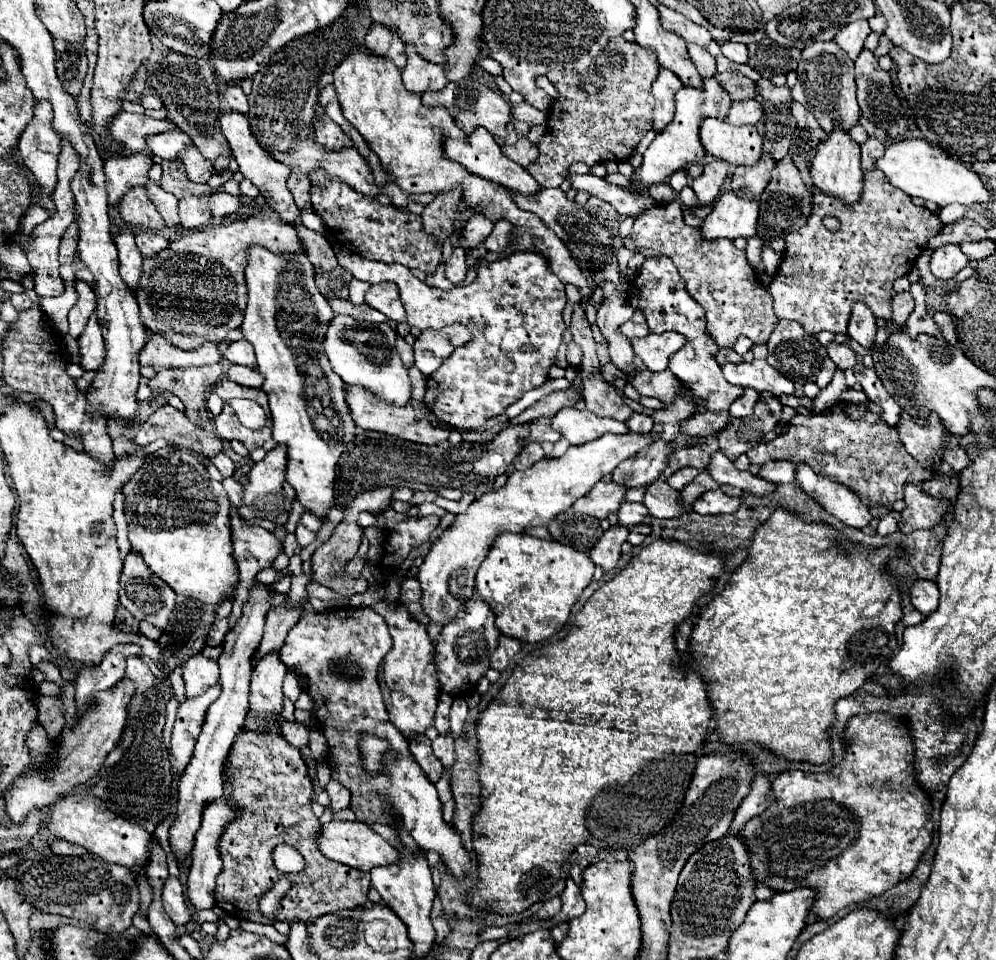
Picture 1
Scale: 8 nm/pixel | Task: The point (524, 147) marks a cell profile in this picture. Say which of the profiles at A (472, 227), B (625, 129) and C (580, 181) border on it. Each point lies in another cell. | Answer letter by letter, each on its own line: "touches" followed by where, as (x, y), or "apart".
A: apart
B: touches (537, 157)
C: apart

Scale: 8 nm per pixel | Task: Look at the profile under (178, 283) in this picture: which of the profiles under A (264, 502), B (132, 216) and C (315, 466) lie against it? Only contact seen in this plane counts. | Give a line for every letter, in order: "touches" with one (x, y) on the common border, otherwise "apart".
A: apart
B: apart
C: touches (247, 264)

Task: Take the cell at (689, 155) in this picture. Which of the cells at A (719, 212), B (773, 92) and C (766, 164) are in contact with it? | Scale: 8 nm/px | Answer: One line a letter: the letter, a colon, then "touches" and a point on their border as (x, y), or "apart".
A: apart
B: apart
C: apart

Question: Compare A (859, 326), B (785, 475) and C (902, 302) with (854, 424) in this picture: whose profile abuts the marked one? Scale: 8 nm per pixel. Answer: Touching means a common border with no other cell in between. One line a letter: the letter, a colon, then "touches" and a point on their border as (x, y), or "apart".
A: apart
B: touches (780, 459)
C: apart

